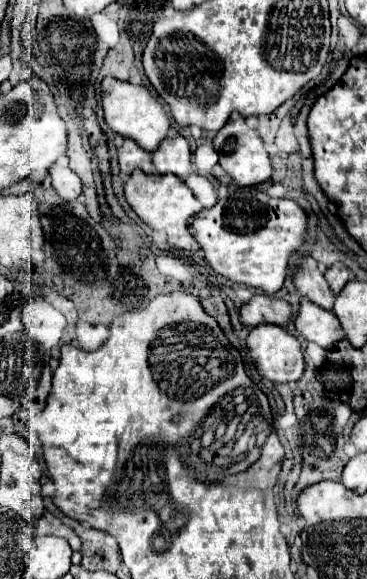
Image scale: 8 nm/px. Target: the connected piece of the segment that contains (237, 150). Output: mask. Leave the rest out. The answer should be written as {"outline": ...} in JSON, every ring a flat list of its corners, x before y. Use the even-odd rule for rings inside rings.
{"outline":[[232,112,228,124,222,130,218,130,218,134,214,138,214,148,220,154,222,168,232,176,232,180,238,186,256,186,256,184,262,184,272,174,272,162,270,162,270,156,268,156,268,152,264,148,262,138,258,136,256,130,248,128,246,122,244,122,244,118,240,114,236,114,236,112]]}

